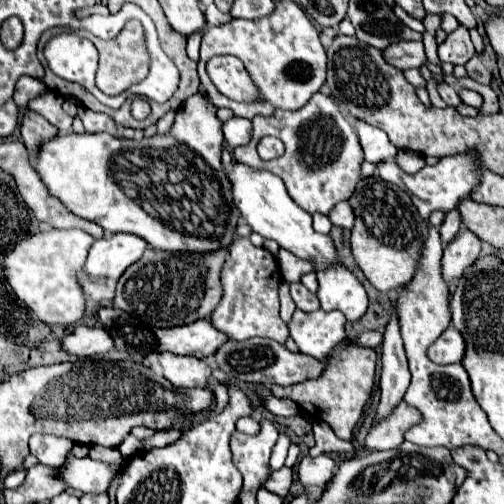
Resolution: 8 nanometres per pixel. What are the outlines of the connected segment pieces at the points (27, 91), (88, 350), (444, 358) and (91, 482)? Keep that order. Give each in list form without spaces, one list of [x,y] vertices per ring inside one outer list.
[[[20,76],[16,82],[16,90],[14,90],[12,100],[16,102],[16,106],[20,106],[20,110],[24,110],[26,104],[42,92],[46,92],[46,86],[40,80],[30,78],[30,76]]]
[[[76,326],[70,334],[64,336],[62,346],[66,352],[80,356],[80,358],[90,358],[94,354],[104,354],[114,348],[112,334],[104,328],[90,328],[90,326]]]
[[[448,328],[430,348],[428,358],[436,364],[454,364],[464,358],[464,338],[456,328]]]
[[[80,458],[66,464],[60,472],[60,478],[74,490],[80,490],[86,494],[88,492],[102,494],[104,490],[108,490],[108,484],[118,474],[118,470],[120,466],[112,470],[104,462],[96,462],[92,458]]]

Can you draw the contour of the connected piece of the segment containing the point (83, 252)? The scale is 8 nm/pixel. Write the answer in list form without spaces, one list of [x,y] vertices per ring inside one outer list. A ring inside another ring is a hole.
[[[48,230],[28,234],[16,242],[2,262],[4,276],[20,302],[26,302],[30,312],[34,312],[48,326],[70,326],[84,318],[86,298],[82,292],[80,278],[84,274],[84,262],[94,238],[82,230]]]

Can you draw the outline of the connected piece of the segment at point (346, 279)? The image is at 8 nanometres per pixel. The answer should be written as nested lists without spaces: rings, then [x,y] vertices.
[[[340,262],[318,272],[318,298],[326,312],[340,310],[350,322],[364,316],[368,296],[360,280]]]

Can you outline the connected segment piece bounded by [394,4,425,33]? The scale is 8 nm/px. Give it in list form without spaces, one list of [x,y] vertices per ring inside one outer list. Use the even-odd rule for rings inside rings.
[[[394,4],[394,13],[409,28],[412,28],[413,30],[416,30],[417,32],[420,32],[420,33],[424,32],[425,28],[424,28],[424,25],[422,24],[422,21],[411,17],[400,6],[398,6],[398,4]]]

